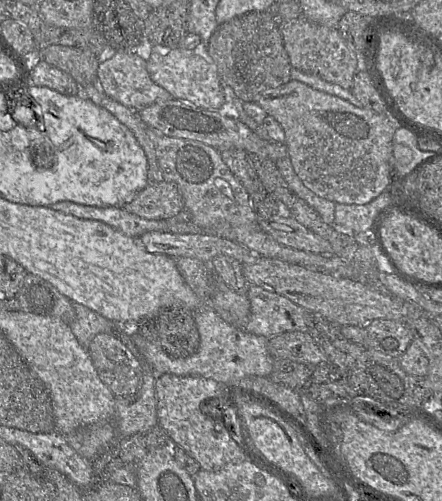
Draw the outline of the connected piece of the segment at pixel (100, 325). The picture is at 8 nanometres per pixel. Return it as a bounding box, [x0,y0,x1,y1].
[70,302,116,349]

